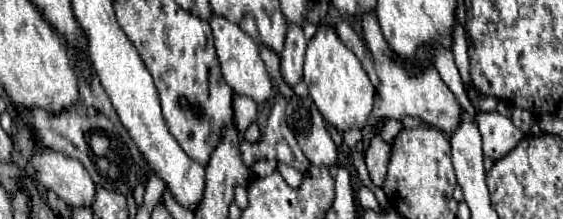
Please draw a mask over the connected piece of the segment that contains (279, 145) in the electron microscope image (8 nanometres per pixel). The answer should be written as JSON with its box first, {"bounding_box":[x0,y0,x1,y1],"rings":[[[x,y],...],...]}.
{"bounding_box":[241,94,309,174],"rings":[[[277,94],[265,128],[265,136],[257,144],[247,144],[245,140],[241,142],[241,156],[247,166],[255,164],[261,158],[273,158],[287,166],[297,168],[301,174],[309,170],[309,160],[301,154],[301,148],[287,126],[285,106],[287,98],[283,94]]]}

